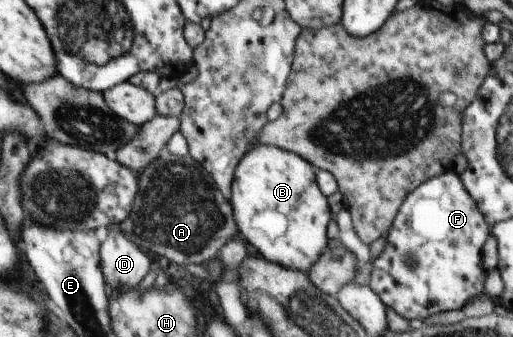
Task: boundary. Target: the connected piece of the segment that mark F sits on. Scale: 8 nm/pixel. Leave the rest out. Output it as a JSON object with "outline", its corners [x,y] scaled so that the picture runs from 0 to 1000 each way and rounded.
{"outline":[[[875,507],[830,534],[789,585],[754,682],[754,724],[727,774],[719,852],[754,914],[795,953],[901,917],[926,878],[945,866],[942,849],[951,804],[942,792],[938,748],[957,694],[955,680],[891,513]]]}

